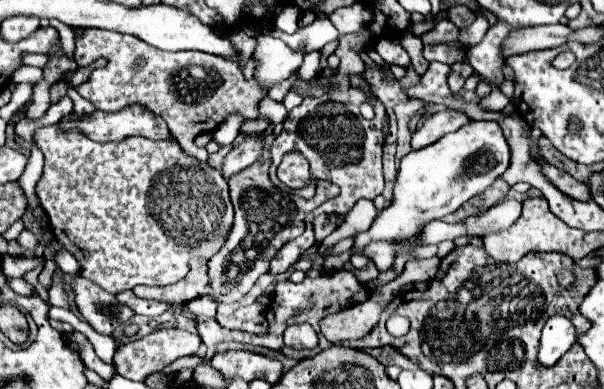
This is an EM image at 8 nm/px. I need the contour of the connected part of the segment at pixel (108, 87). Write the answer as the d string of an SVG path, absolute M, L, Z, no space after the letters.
M107 29L85 31L75 43L75 57L79 57L79 51L81 57L107 59L107 67L93 69L89 81L75 87L83 99L91 101L95 109L101 111L119 111L129 103L145 105L149 111L165 119L183 153L203 163L207 163L209 153L203 147L197 147L193 139L199 133L211 133L233 111L247 119L255 119L257 103L265 97L263 91L257 91L253 79L247 81L243 77L237 63L203 51L159 51L149 43L143 43L143 39L135 39L135 35Z

